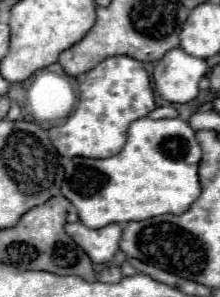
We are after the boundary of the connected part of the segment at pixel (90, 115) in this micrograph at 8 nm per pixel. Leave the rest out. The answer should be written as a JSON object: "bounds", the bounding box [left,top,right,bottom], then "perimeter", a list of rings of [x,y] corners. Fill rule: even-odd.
{"bounds":[48,57,156,159],"perimeter":[[[108,57],[80,77],[80,103],[78,103],[76,111],[66,119],[64,125],[50,127],[48,137],[62,157],[90,157],[90,159],[112,157],[126,143],[126,131],[128,131],[130,123],[140,117],[146,117],[154,107],[156,107],[154,93],[152,93],[150,77],[148,77],[144,65],[132,57]]]}

